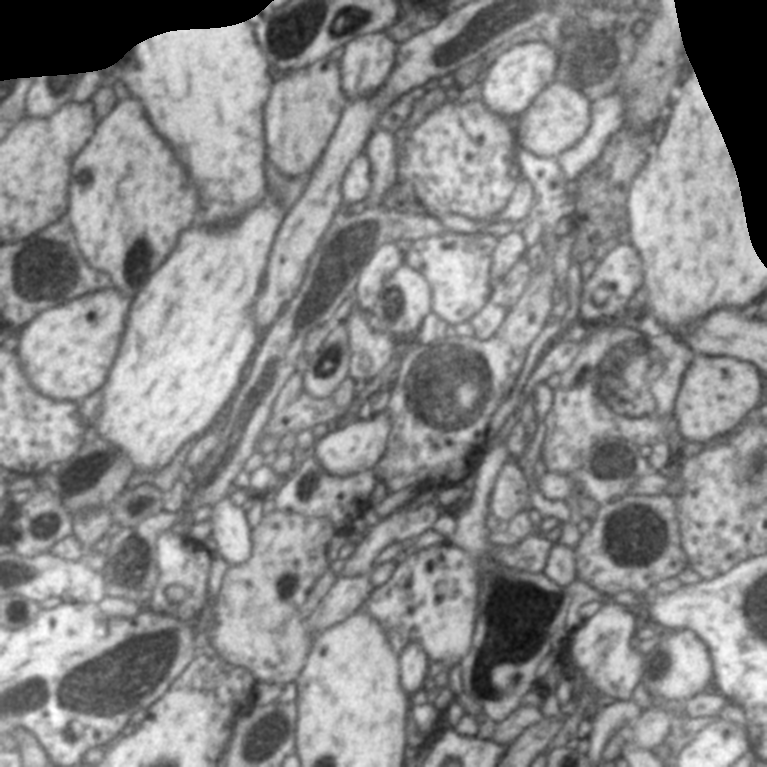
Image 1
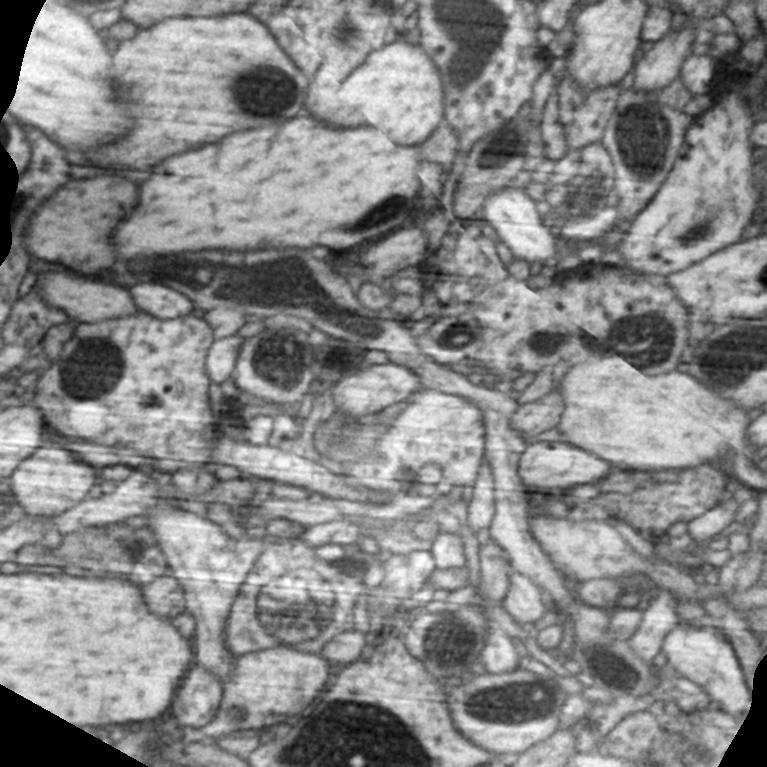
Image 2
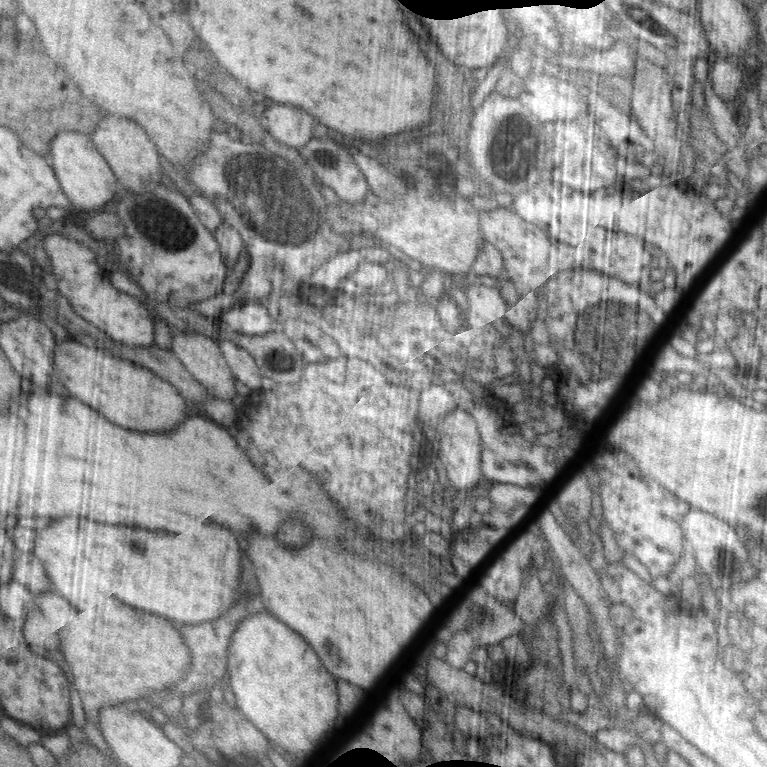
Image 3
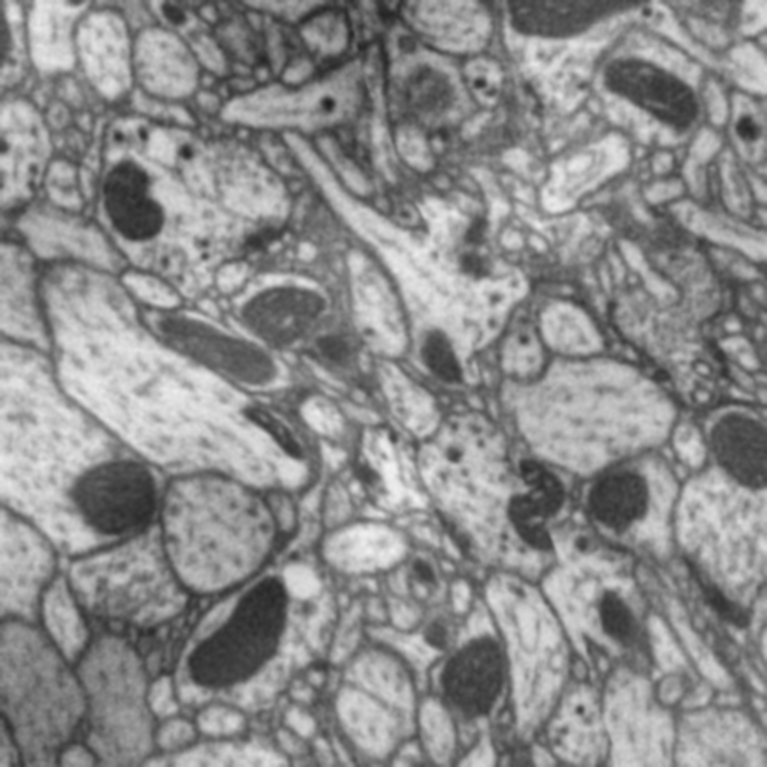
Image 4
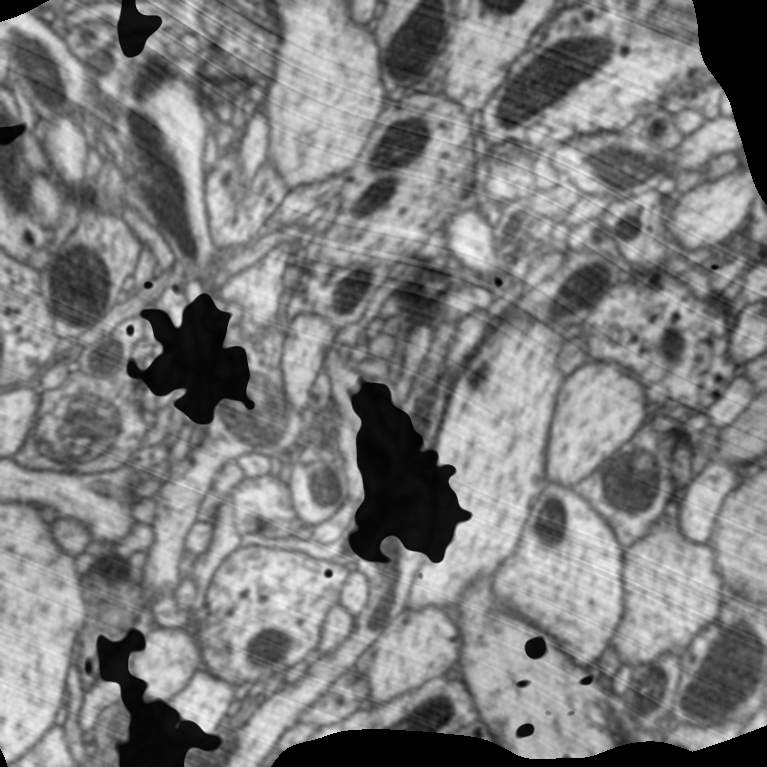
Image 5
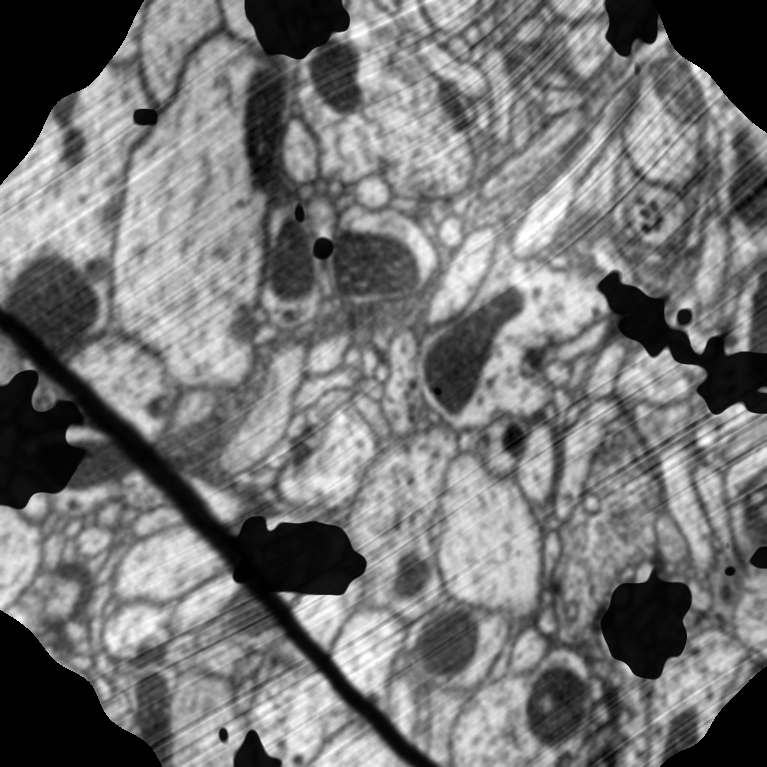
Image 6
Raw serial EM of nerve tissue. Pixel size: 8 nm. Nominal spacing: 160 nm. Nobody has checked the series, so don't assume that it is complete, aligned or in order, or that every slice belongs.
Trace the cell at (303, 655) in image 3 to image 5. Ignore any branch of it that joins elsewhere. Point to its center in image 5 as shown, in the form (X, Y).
(596, 413)

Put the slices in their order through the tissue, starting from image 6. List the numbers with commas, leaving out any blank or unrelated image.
6, 4, 2, 5, 1, 3

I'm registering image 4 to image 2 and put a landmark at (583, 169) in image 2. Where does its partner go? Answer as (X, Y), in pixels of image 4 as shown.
(425, 626)

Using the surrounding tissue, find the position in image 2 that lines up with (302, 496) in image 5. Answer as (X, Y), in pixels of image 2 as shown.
(264, 382)

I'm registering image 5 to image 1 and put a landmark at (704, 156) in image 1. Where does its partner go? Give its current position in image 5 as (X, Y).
(23, 641)

